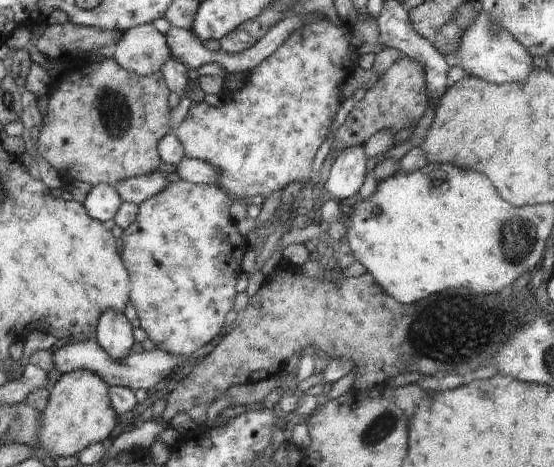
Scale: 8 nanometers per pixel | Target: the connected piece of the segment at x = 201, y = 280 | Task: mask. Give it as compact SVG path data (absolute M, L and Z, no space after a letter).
M185 180L177 182L167 182L154 196L148 197L138 205L138 214L133 224L122 232L123 239L123 261L126 269L130 271L131 278L131 303L135 306L137 317L140 321L140 327L147 333L147 337L155 343L157 348L164 352L169 352L175 356L191 355L199 347L207 345L211 339L215 339L221 334L225 315L233 309L233 299L237 295L235 285L237 277L241 275L241 257L243 257L243 237L235 229L235 221L231 219L229 213L231 199L218 185L213 184L192 184Z

